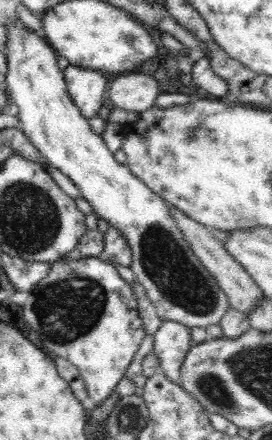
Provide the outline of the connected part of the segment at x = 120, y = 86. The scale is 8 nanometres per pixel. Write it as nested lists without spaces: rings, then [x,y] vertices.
[[[144,74],[120,76],[110,84],[110,105],[128,112],[144,113],[156,105],[156,80]]]

